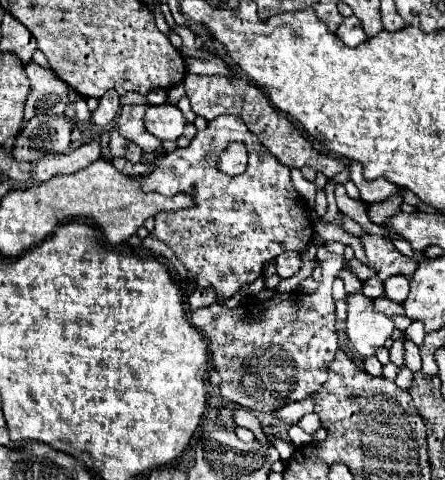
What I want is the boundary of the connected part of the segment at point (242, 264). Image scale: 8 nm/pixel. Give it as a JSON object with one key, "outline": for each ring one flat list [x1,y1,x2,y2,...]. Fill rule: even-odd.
{"outline":[[223,114,221,118,215,118,207,124,205,130,197,132,187,148,161,154,157,168,139,176,139,180,144,192,159,192,163,195,176,195,180,192,193,198,193,206,189,208,157,214,151,236,175,252,177,260,187,270,187,282,193,288,213,288,217,292,217,302,229,300,243,286,261,278,263,264,267,260,275,260,285,250,303,250,313,238,313,222,309,218,309,210,303,202,299,202,299,196,289,178,289,168,281,166,281,162,277,162,277,158,261,146,259,138,237,116],[231,142,243,142,247,146,247,170,241,176,223,174,213,164,213,152,223,152]]}

